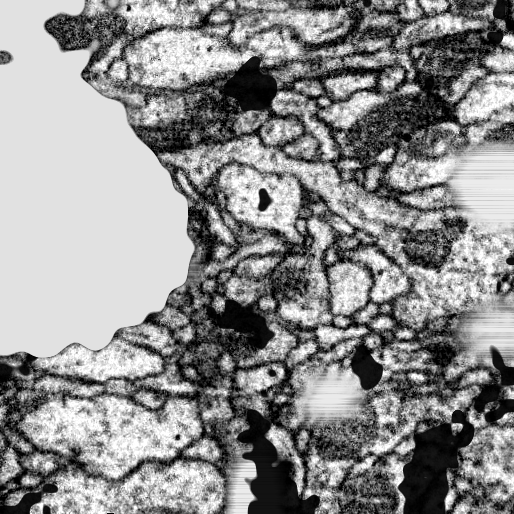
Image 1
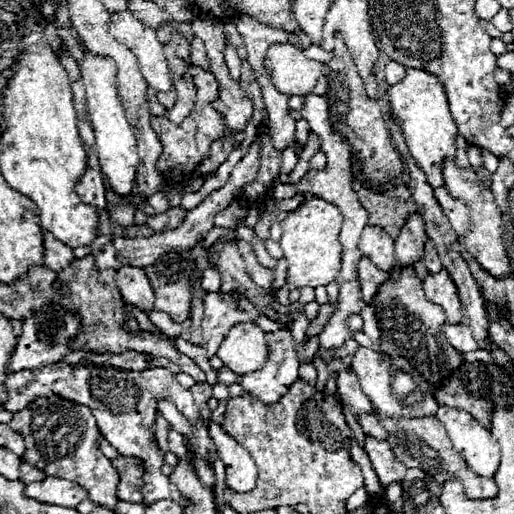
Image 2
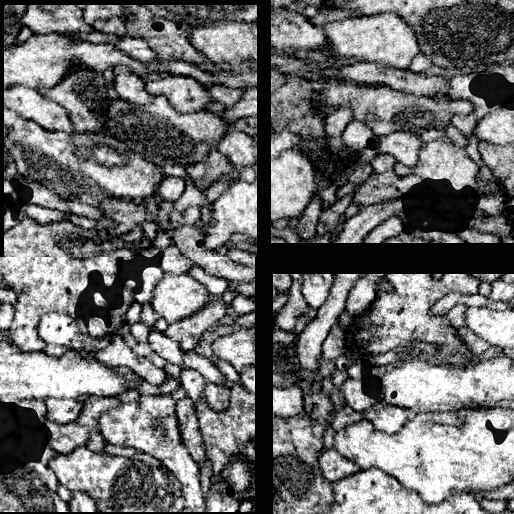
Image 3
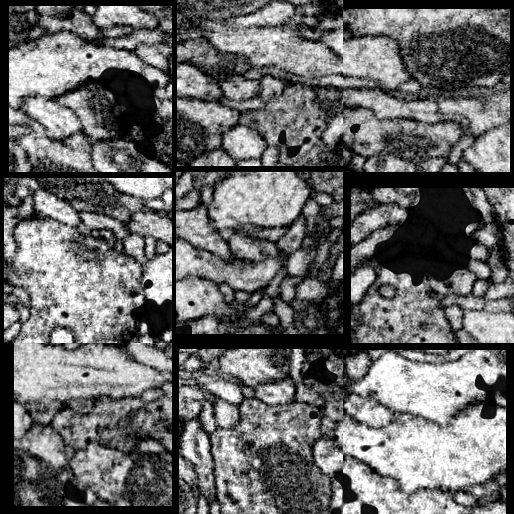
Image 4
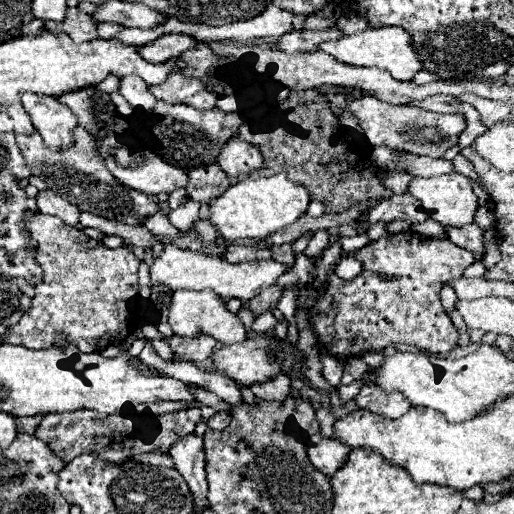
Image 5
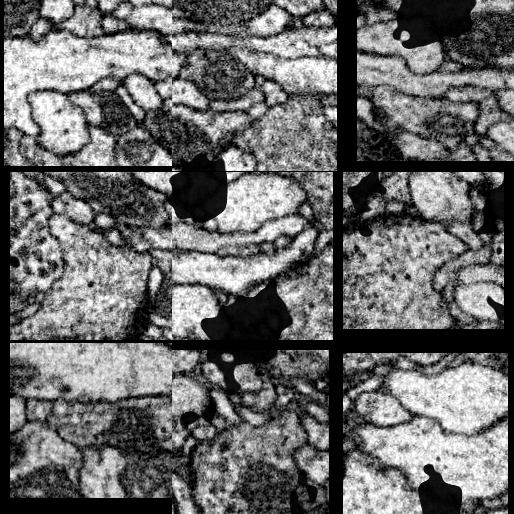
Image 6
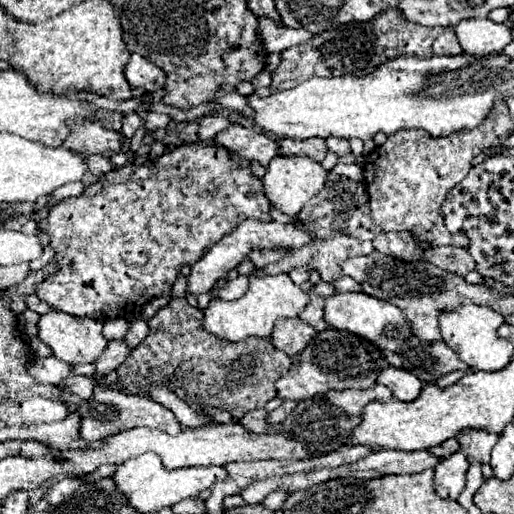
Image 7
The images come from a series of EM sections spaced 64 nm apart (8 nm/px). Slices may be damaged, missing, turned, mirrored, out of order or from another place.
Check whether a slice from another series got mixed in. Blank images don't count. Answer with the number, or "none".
none

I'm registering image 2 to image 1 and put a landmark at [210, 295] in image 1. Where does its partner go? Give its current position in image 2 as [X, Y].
[207, 223]

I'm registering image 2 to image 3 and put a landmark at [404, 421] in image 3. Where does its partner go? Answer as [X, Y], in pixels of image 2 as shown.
[80, 170]

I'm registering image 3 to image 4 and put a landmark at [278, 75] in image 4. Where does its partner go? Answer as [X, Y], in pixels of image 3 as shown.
[286, 66]

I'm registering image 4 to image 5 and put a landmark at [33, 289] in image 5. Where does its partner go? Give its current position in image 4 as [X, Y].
[37, 295]

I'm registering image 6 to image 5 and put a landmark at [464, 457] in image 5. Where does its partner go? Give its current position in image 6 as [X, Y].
[457, 467]

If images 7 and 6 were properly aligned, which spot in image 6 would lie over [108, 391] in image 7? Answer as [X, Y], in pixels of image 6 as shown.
[444, 145]

